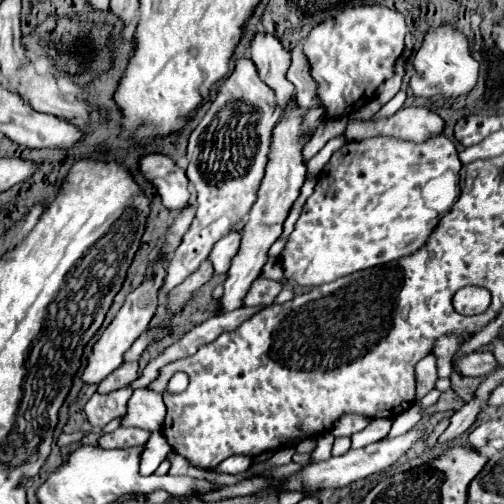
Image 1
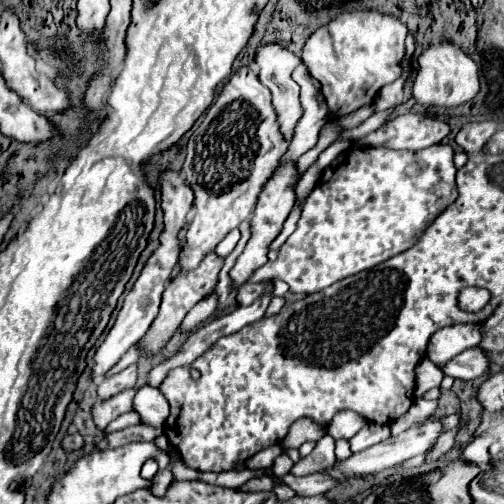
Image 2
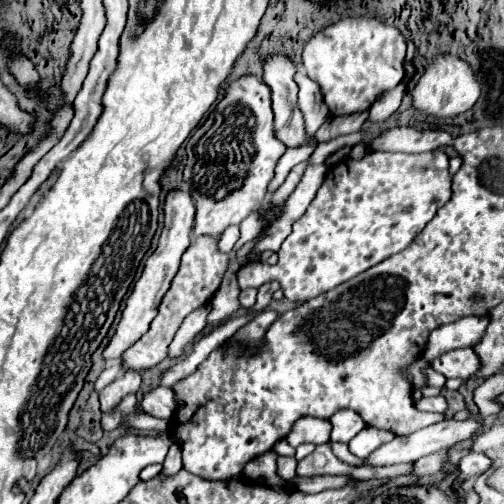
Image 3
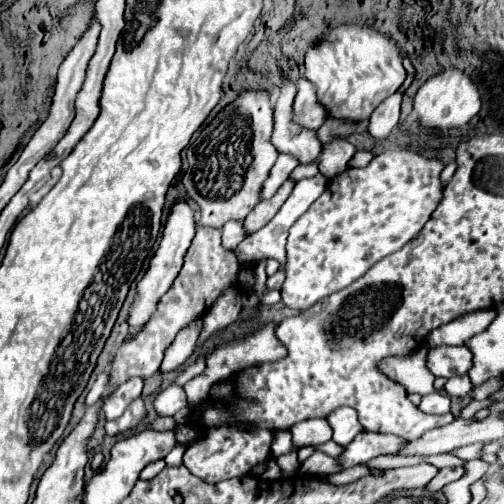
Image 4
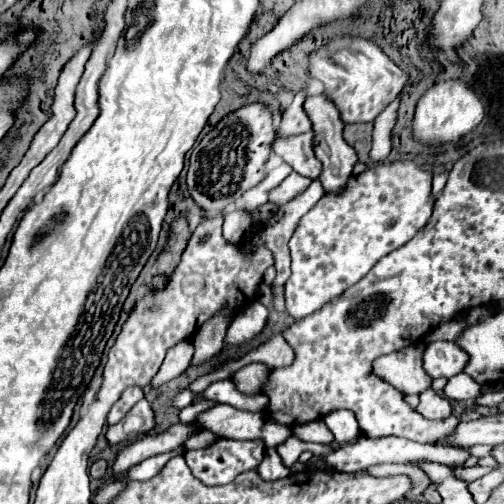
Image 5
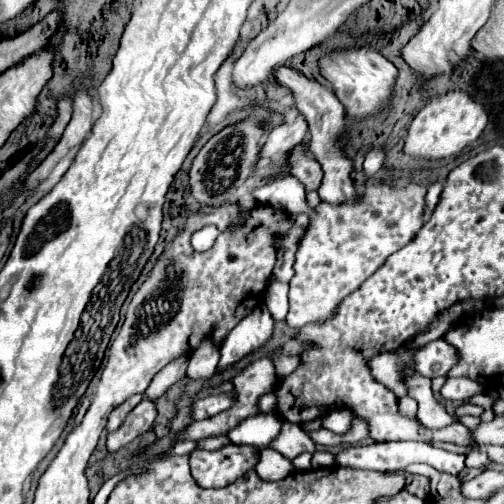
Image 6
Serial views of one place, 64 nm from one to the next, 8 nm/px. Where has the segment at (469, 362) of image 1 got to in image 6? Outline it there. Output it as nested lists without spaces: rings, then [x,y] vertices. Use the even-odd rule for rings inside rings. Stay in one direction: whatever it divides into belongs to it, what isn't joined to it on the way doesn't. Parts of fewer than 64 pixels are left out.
[[[438,338],[414,354],[416,360],[416,372],[420,372],[426,378],[446,376],[456,364],[458,364],[458,352],[454,346],[450,346],[444,338]]]

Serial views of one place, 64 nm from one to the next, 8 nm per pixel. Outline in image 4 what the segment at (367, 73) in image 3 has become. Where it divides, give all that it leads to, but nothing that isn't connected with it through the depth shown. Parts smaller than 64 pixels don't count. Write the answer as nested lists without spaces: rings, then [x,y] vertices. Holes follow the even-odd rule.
[[[342,24],[308,48],[304,76],[316,84],[320,102],[332,118],[362,122],[370,118],[382,100],[402,86],[406,78],[402,60],[404,50],[388,34],[380,34],[370,26]]]

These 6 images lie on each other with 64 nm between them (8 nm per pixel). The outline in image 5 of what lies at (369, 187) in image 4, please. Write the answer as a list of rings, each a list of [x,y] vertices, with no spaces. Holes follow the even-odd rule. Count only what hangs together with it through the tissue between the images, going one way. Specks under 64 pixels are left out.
[[[400,158],[394,162],[384,160],[360,174],[352,174],[344,188],[340,188],[338,192],[324,194],[312,206],[312,210],[302,216],[288,244],[292,256],[292,274],[284,284],[288,314],[294,320],[302,320],[316,308],[322,308],[340,292],[348,290],[360,278],[364,278],[380,258],[412,240],[418,234],[418,230],[428,222],[434,208],[432,176],[434,174],[430,170],[424,170],[410,158]]]

